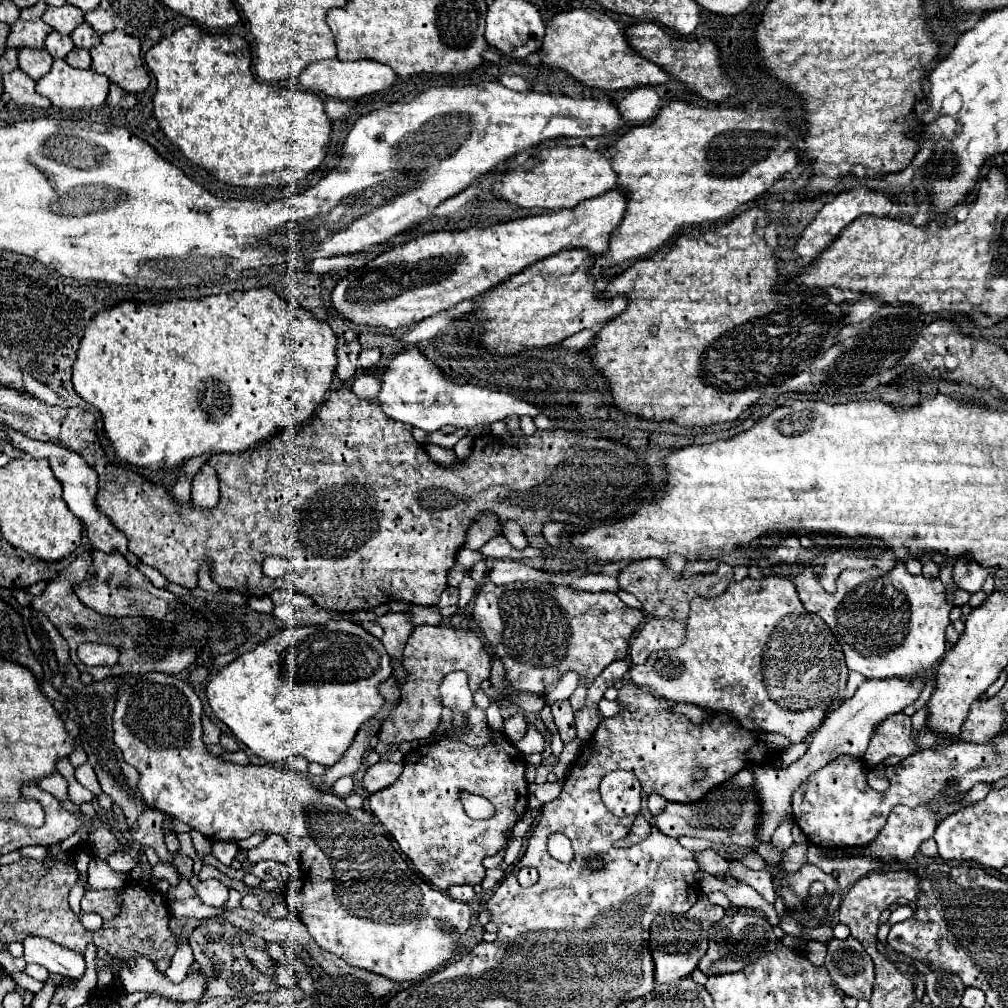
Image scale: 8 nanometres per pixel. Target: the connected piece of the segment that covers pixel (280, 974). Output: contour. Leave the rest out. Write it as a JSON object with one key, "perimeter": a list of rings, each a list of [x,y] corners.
{"perimeter":[[[279,965],[279,967],[277,967],[275,981],[277,981],[281,987],[287,987],[287,989],[295,989],[297,983],[299,983],[299,979],[293,975],[293,971],[291,971],[287,965]]]}

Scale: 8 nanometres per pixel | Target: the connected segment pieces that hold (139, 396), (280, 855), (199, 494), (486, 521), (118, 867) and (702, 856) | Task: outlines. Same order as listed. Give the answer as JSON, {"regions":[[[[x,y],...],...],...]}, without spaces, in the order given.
{"regions":[[[[269,287],[249,289],[249,291],[233,291],[227,295],[211,295],[201,299],[179,299],[179,301],[165,301],[161,305],[143,305],[133,301],[117,303],[111,309],[99,311],[95,319],[87,325],[87,331],[81,339],[81,347],[77,351],[77,359],[73,363],[73,387],[75,391],[93,407],[103,413],[103,427],[105,435],[111,439],[113,449],[119,459],[137,465],[137,467],[161,467],[161,469],[175,469],[181,467],[185,459],[205,455],[207,451],[215,453],[243,453],[253,449],[255,445],[267,441],[277,429],[301,425],[307,417],[313,415],[317,405],[325,399],[325,393],[335,375],[335,345],[337,335],[325,321],[315,319],[307,309],[291,307],[291,303],[277,295]]],[[[267,835],[267,839],[259,847],[249,849],[249,851],[243,849],[243,853],[247,855],[247,859],[251,863],[257,863],[263,859],[273,859],[273,861],[285,863],[291,859],[291,847],[281,835]]],[[[203,465],[191,485],[191,503],[199,507],[213,507],[219,501],[219,481],[211,465]]],[[[485,513],[477,519],[475,525],[469,527],[465,547],[473,549],[473,551],[479,551],[489,539],[493,539],[499,533],[501,533],[501,525],[497,523],[497,519],[491,513]]],[[[115,851],[105,861],[117,873],[129,873],[133,867],[137,867],[137,861],[127,851]]],[[[713,849],[697,851],[697,853],[695,853],[695,861],[697,861],[697,865],[699,865],[701,871],[705,871],[705,873],[709,873],[709,875],[725,875],[727,881],[729,881],[731,885],[735,885],[735,879],[731,879],[731,877],[727,875],[727,871],[729,871],[729,861],[725,861],[717,851],[713,851]]]]}

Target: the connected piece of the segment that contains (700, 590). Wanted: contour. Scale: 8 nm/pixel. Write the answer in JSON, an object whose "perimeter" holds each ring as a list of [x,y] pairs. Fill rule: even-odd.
{"perimeter":[[[671,555],[671,559],[667,559],[665,565],[661,559],[643,559],[635,563],[625,563],[617,575],[617,581],[625,591],[633,593],[643,603],[643,611],[647,615],[659,617],[659,619],[687,621],[689,601],[695,595],[699,597],[721,595],[727,589],[727,585],[733,581],[733,567],[727,563],[721,563],[715,573],[699,573],[699,575],[683,577],[685,565],[687,565],[687,559],[683,559],[681,555]]]}

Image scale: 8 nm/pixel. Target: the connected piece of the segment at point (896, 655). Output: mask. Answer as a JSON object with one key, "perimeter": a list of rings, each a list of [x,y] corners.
{"perimeter":[[[897,561],[891,571],[883,571],[879,567],[871,567],[865,571],[841,571],[837,577],[835,593],[827,593],[821,583],[819,575],[813,567],[797,565],[797,573],[791,573],[791,581],[797,587],[797,595],[809,613],[819,615],[833,635],[837,637],[839,645],[845,653],[845,663],[851,671],[861,673],[867,679],[889,679],[901,677],[911,679],[923,675],[933,669],[943,659],[945,653],[945,629],[951,623],[949,611],[953,603],[947,601],[949,589],[939,577],[925,577],[925,575],[911,575],[903,561]]]}

